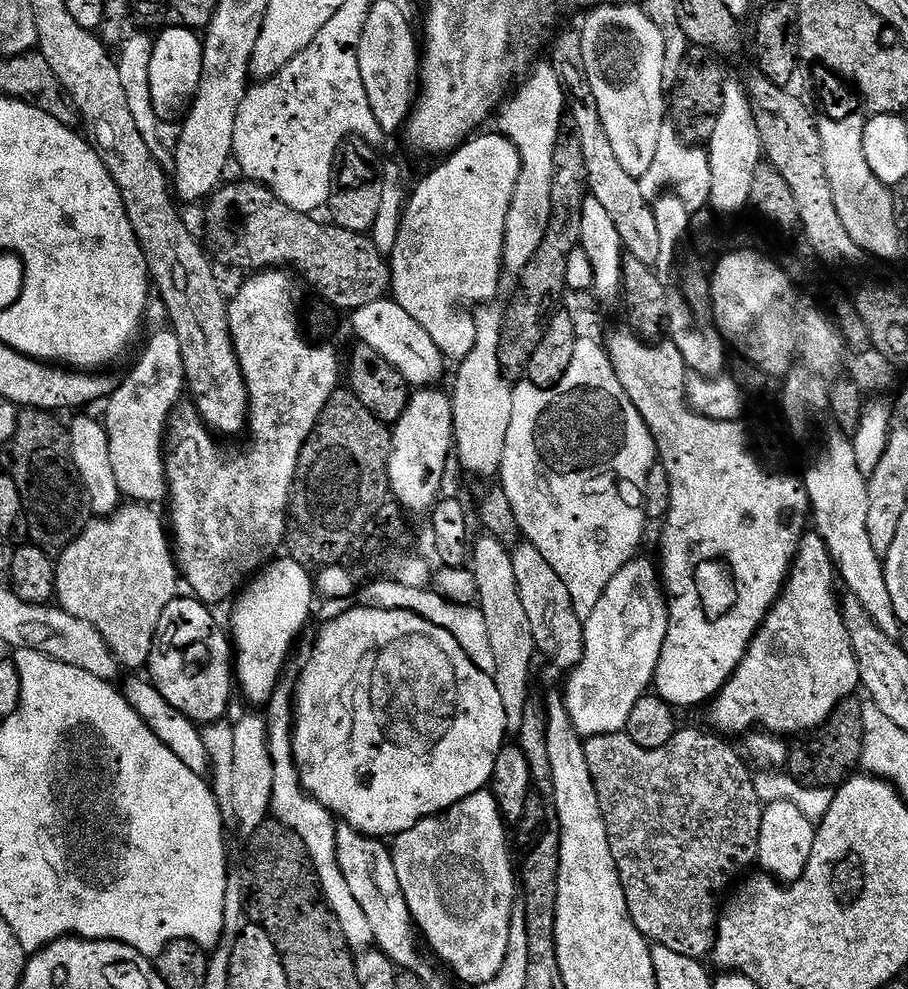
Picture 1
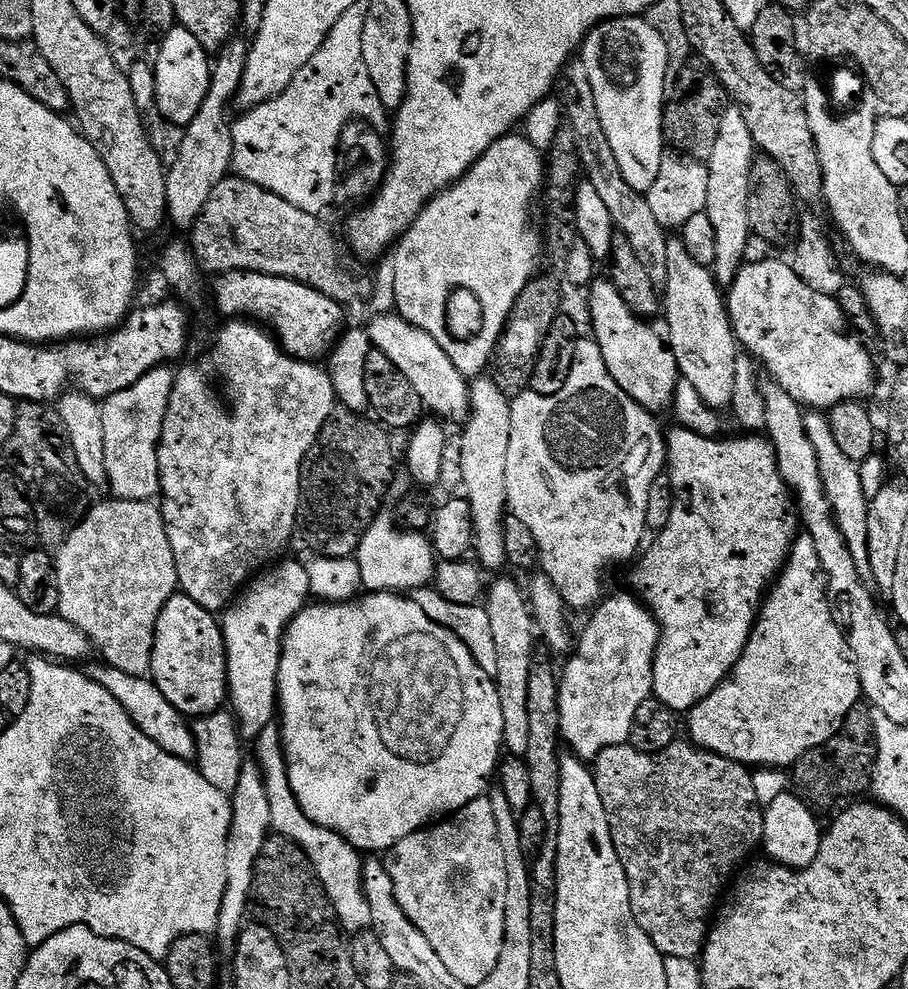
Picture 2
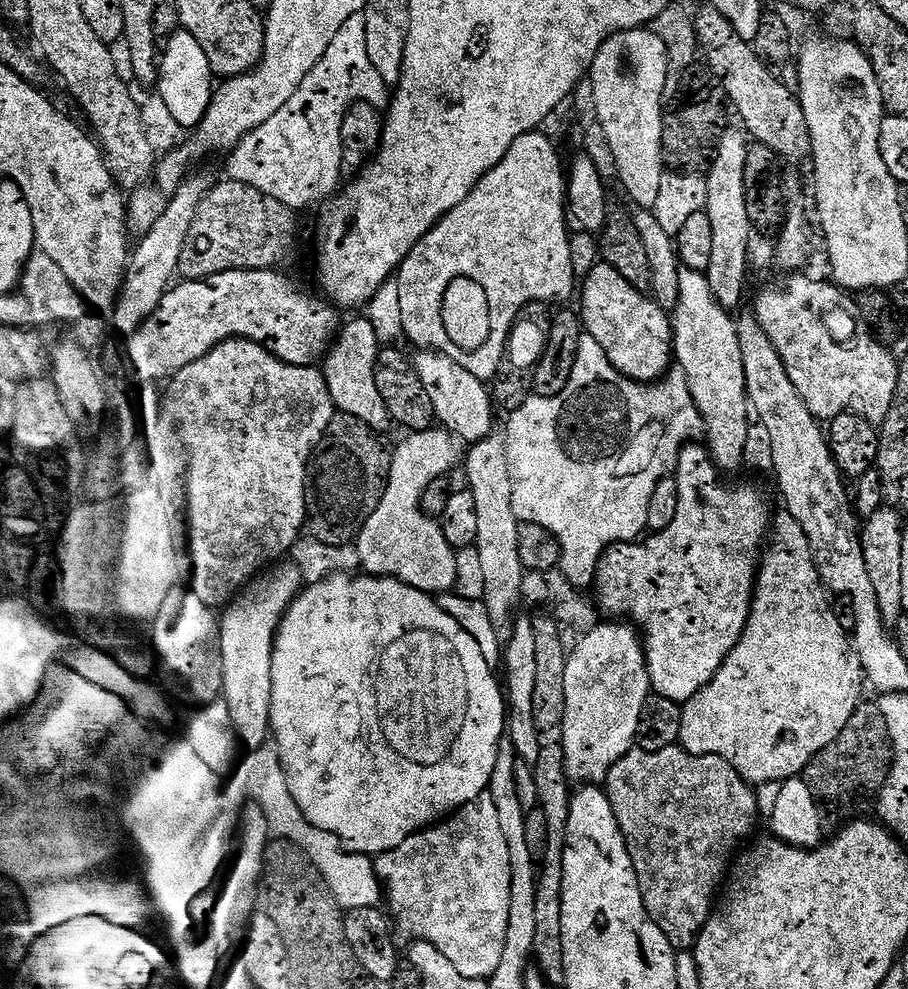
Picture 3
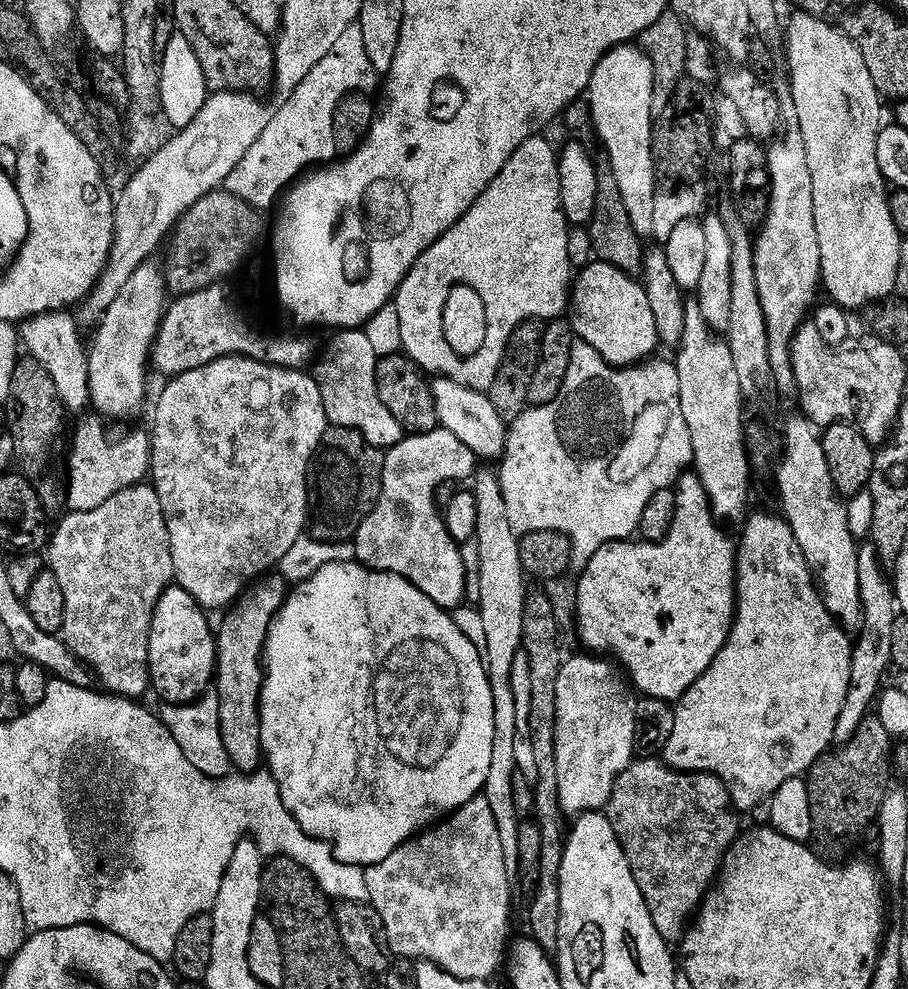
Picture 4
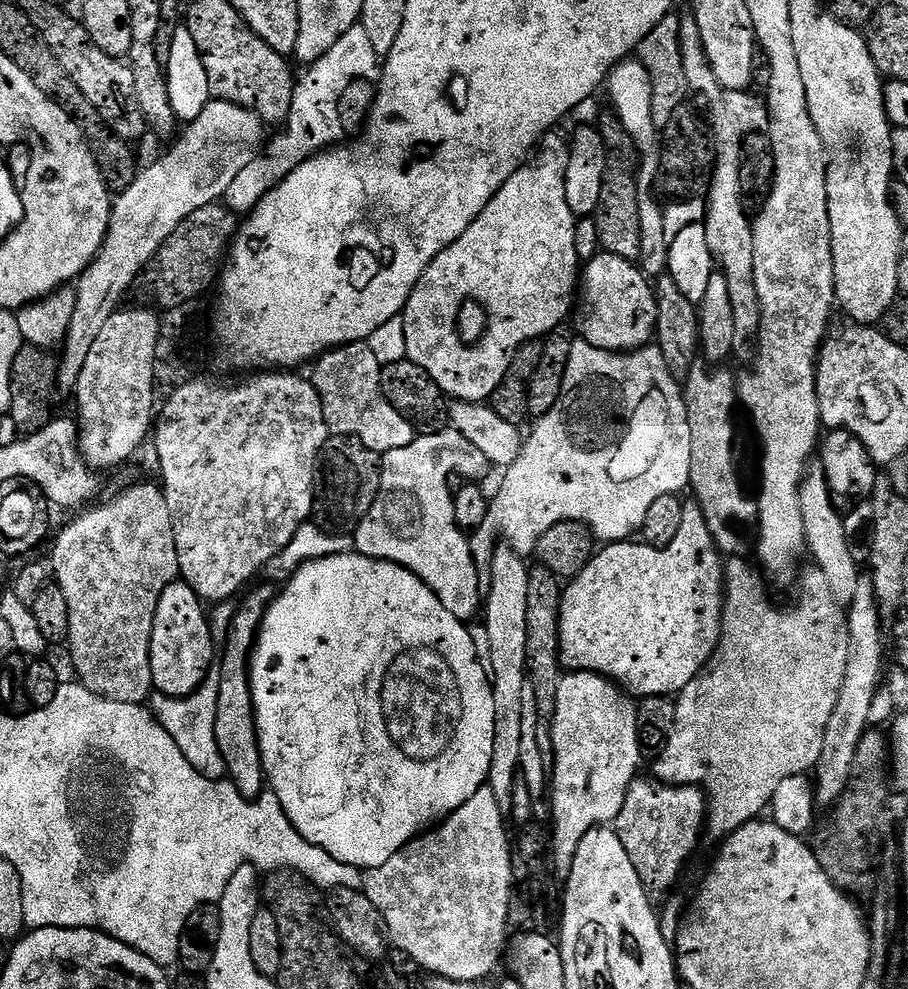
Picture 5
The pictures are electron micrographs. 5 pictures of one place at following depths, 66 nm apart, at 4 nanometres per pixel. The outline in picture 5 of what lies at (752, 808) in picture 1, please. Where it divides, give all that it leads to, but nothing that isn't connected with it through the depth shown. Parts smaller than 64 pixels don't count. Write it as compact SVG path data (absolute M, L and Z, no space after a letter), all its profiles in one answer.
M637 778L626 790L622 802L622 810L618 810L614 827L626 854L630 854L630 862L634 862L634 870L638 870L638 878L649 893L668 892L680 880L688 859L696 852L700 844L700 832L706 828L706 797L699 787L691 784L662 784L655 778Z

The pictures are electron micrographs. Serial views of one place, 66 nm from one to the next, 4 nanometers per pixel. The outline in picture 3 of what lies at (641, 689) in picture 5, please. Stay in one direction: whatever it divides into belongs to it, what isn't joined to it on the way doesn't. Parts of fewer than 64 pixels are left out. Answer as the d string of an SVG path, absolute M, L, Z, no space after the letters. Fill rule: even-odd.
M695 442L685 444L674 473L678 490L678 511L674 514L674 522L670 522L666 530L649 535L645 544L625 542L609 548L596 567L594 592L600 595L599 611L608 618L629 616L633 620L631 623L642 633L644 663L648 668L651 691L655 695L657 692L661 701L672 706L682 706L694 698L694 694L718 674L722 662L730 650L734 650L748 620L762 549L770 532L767 502L750 485L723 488L719 478L707 449L701 445L699 448ZM716 500L724 500L724 516Z

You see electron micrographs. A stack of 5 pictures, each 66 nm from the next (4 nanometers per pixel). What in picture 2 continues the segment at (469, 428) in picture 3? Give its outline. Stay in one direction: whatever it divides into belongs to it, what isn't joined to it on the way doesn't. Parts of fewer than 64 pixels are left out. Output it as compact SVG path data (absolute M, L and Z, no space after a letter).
M399 314L376 318L372 325L367 325L366 331L372 339L373 349L384 354L390 362L394 362L394 366L403 374L406 382L410 382L410 386L418 390L418 398L429 413L437 412L432 414L441 421L467 421L472 406L469 381L458 370L458 366L450 362L450 358L444 353L442 346L434 342L434 338L430 338L412 324L407 324Z

